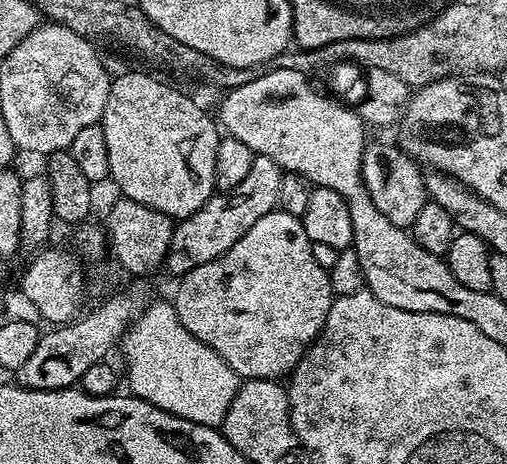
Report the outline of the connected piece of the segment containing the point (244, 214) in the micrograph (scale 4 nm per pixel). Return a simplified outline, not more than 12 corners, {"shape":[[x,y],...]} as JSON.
{"shape":[[254,156],[239,187],[176,222],[174,278],[219,259],[278,208],[283,170]]}

